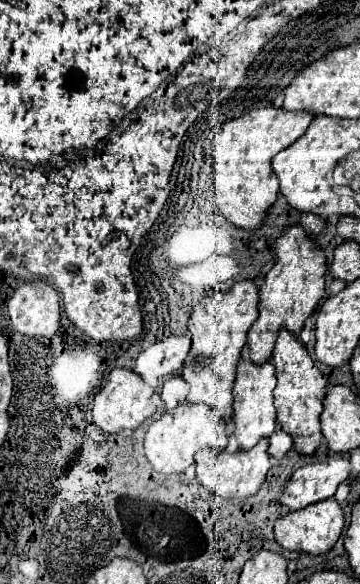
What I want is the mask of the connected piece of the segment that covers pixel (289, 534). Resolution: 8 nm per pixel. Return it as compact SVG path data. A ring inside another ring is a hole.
M334 497L324 499L322 503L312 503L304 507L304 511L288 511L274 523L274 537L284 549L292 551L306 551L306 553L326 553L340 537L344 527L344 513L342 507Z

